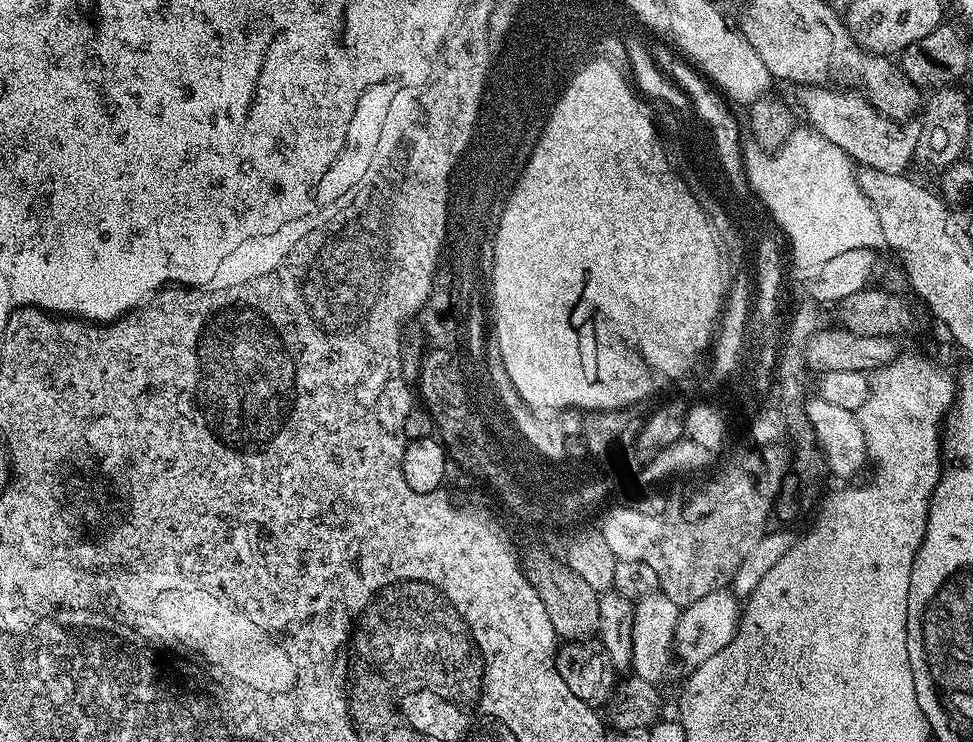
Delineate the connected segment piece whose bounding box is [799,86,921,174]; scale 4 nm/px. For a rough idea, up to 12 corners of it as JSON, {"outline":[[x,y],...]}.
{"outline":[[799,89],[807,123],[857,165],[905,173],[921,119],[859,91]]}

